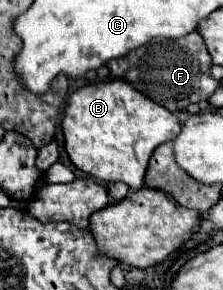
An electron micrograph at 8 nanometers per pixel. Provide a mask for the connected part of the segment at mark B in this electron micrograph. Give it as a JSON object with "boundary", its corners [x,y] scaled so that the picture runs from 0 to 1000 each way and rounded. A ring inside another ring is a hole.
{"boundary":[[[552,272],[444,279],[345,307],[291,369],[283,403],[291,521],[345,583],[444,624],[552,624],[587,652],[650,638],[650,583],[686,521],[794,472],[812,424],[731,362],[668,348]]]}

